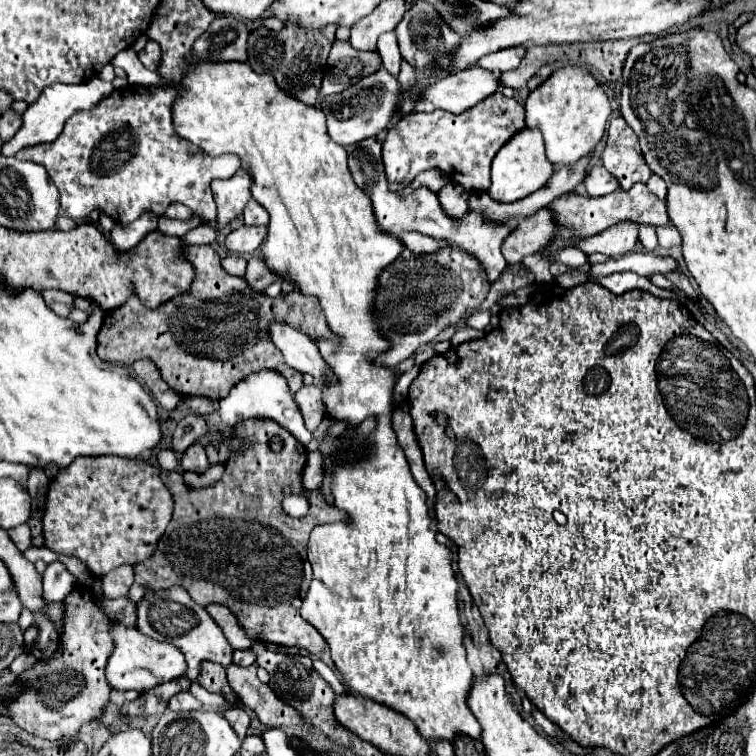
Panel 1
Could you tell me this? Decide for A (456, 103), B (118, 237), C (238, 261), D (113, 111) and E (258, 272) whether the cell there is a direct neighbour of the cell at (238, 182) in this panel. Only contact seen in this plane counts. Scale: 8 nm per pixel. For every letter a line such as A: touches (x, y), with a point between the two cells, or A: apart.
A: apart
B: apart
C: apart
D: touches (212, 191)
E: apart

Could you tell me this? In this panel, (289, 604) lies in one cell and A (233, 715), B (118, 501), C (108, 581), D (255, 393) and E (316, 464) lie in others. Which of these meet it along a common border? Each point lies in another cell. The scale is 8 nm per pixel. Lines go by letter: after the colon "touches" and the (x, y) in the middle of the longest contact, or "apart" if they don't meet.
A: apart
B: touches (170, 519)
C: touches (133, 573)
D: touches (277, 423)
E: touches (302, 475)

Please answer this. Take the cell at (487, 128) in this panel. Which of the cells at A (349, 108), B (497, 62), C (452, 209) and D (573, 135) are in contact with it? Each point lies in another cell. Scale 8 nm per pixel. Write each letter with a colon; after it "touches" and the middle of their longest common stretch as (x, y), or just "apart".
A: touches (389, 126)
B: apart
C: touches (461, 185)
D: touches (525, 115)

